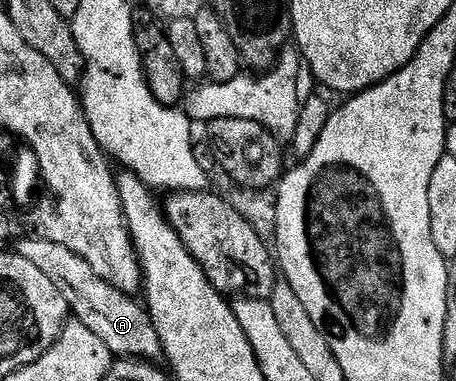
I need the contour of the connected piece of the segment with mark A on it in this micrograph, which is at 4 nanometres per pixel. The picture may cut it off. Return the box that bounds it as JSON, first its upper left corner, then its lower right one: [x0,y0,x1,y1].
[18,235,161,363]

